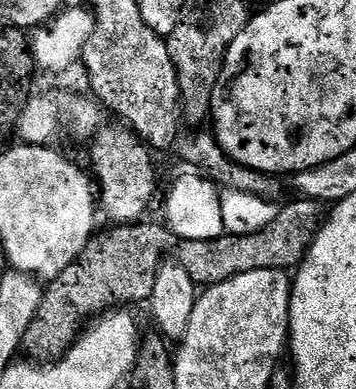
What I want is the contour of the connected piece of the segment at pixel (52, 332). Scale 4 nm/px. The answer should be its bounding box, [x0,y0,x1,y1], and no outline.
[21,197,323,364]

